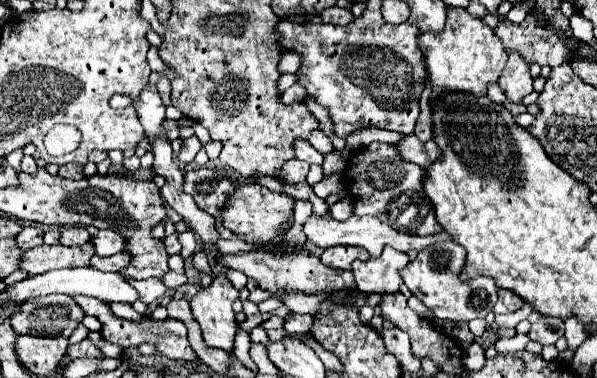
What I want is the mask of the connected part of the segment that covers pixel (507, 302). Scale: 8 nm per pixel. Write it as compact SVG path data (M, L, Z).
M499 289L497 295L499 295L499 299L497 299L495 307L493 307L493 313L495 313L495 315L501 315L501 313L513 313L513 311L517 311L517 309L523 307L521 297L517 297L513 291Z

